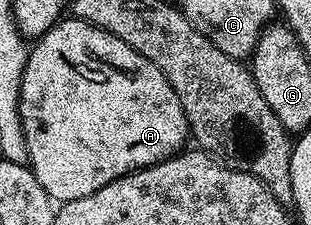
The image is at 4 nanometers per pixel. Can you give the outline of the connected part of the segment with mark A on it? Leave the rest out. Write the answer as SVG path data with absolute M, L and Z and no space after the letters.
M77 17L66 18L59 18L47 31L42 32L37 42L29 48L26 56L26 68L22 74L22 84L20 85L20 121L30 154L28 166L33 171L36 181L40 181L40 185L44 185L50 198L62 203L80 197L88 197L92 193L96 193L96 189L116 181L121 175L129 175L130 172L138 171L141 167L150 167L153 163L164 162L171 155L179 154L184 147L182 142L188 139L188 128L184 109L180 105L180 97L176 97L172 85L168 85L168 77L164 77L164 73L160 69L156 69L156 65L152 65L152 61L148 61L148 57L136 53L136 49L132 49L132 45L120 41L120 37L108 33L102 27L94 27L91 23L86 23Z

